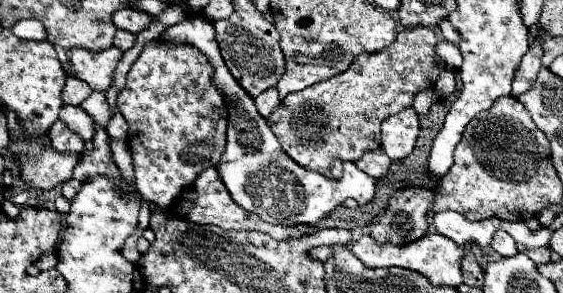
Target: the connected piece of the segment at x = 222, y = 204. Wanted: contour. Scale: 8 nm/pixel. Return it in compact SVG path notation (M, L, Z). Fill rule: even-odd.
M215 168L203 170L197 176L193 188L181 192L173 200L173 206L169 208L169 212L183 218L183 220L191 220L195 224L217 224L217 226L221 226L225 230L259 230L259 232L265 232L265 234L269 234L269 236L273 236L277 240L285 240L285 238L291 238L291 236L303 236L303 234L313 232L311 226L275 226L275 224L267 224L259 216L255 216L251 212L245 212L243 208L239 208L231 200L227 188L223 186L223 182L219 182L219 176L217 176ZM175 204L177 204L177 208L175 208Z

